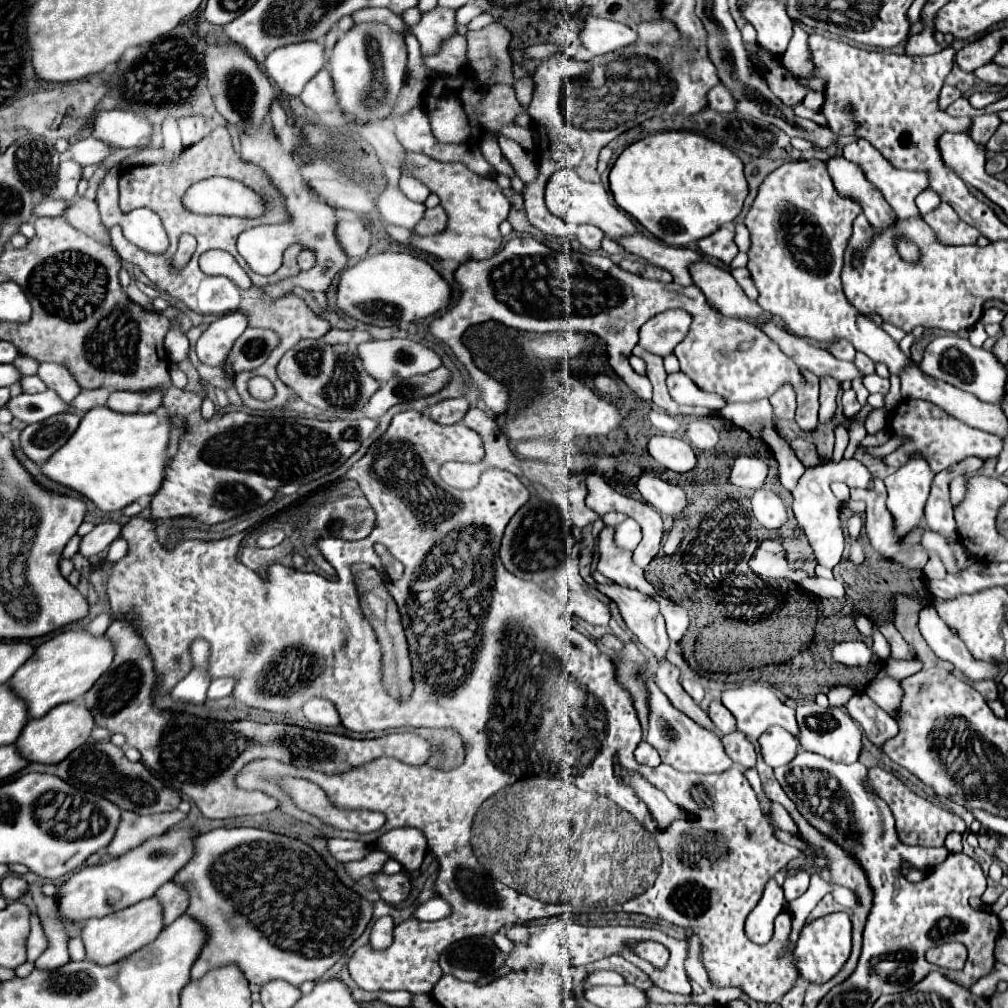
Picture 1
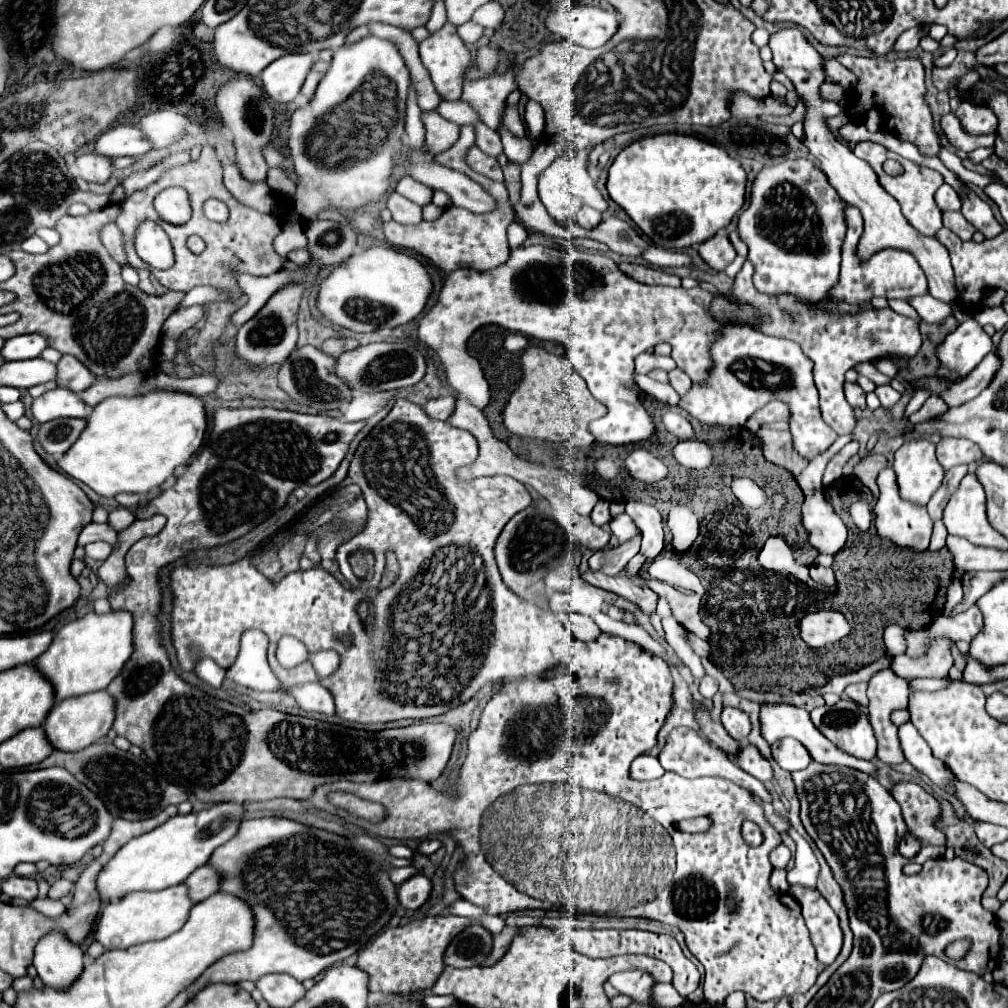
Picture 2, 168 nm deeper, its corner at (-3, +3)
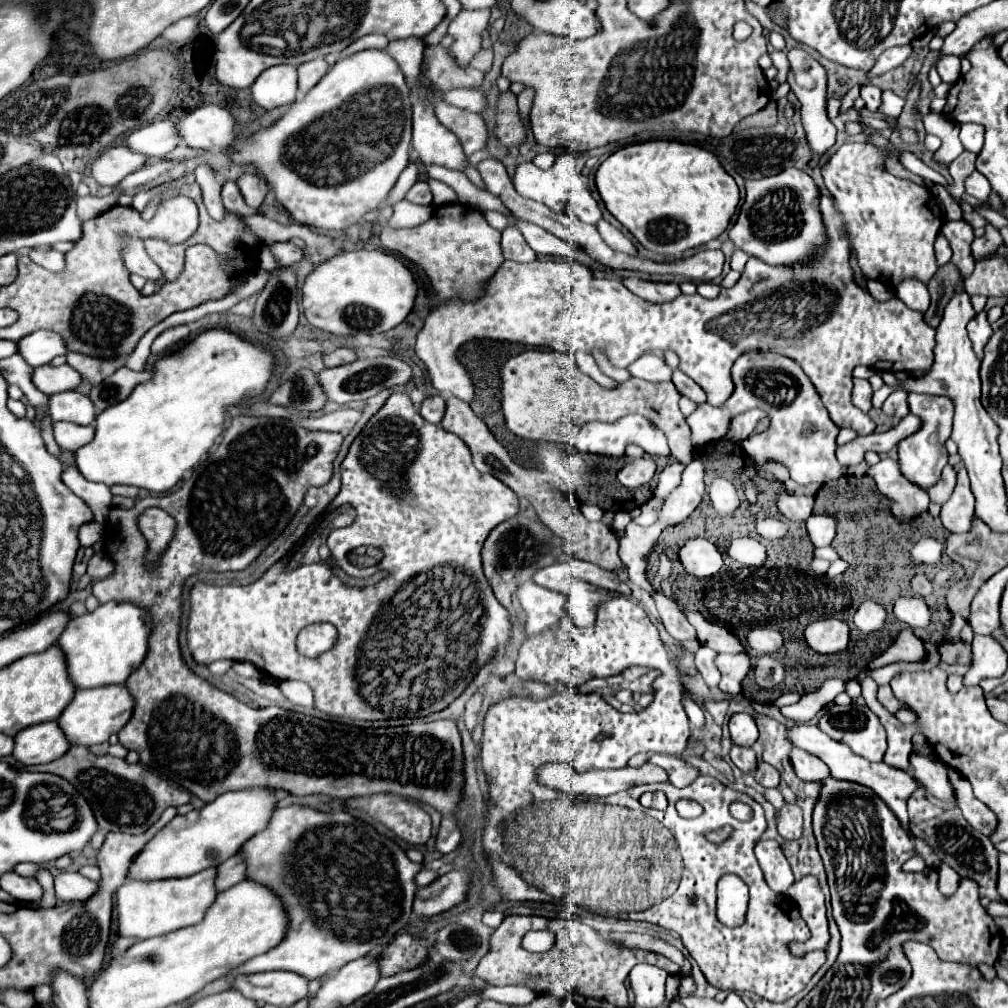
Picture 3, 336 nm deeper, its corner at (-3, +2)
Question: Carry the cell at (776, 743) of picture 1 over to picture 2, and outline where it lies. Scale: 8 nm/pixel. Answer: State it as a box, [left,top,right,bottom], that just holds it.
[772,738,812,772]

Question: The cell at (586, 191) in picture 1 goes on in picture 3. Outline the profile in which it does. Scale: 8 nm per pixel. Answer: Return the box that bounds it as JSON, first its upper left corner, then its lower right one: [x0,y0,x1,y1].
[512,153,588,213]

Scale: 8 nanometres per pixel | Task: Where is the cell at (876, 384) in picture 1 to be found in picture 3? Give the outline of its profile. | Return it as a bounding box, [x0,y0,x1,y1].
[882,391,910,419]

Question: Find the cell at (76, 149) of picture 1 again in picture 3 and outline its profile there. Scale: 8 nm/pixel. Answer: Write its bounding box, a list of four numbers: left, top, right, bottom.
[124,119,180,155]

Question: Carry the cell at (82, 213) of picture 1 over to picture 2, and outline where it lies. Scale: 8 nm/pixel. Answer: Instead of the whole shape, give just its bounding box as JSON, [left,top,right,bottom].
[102,224,128,264]

